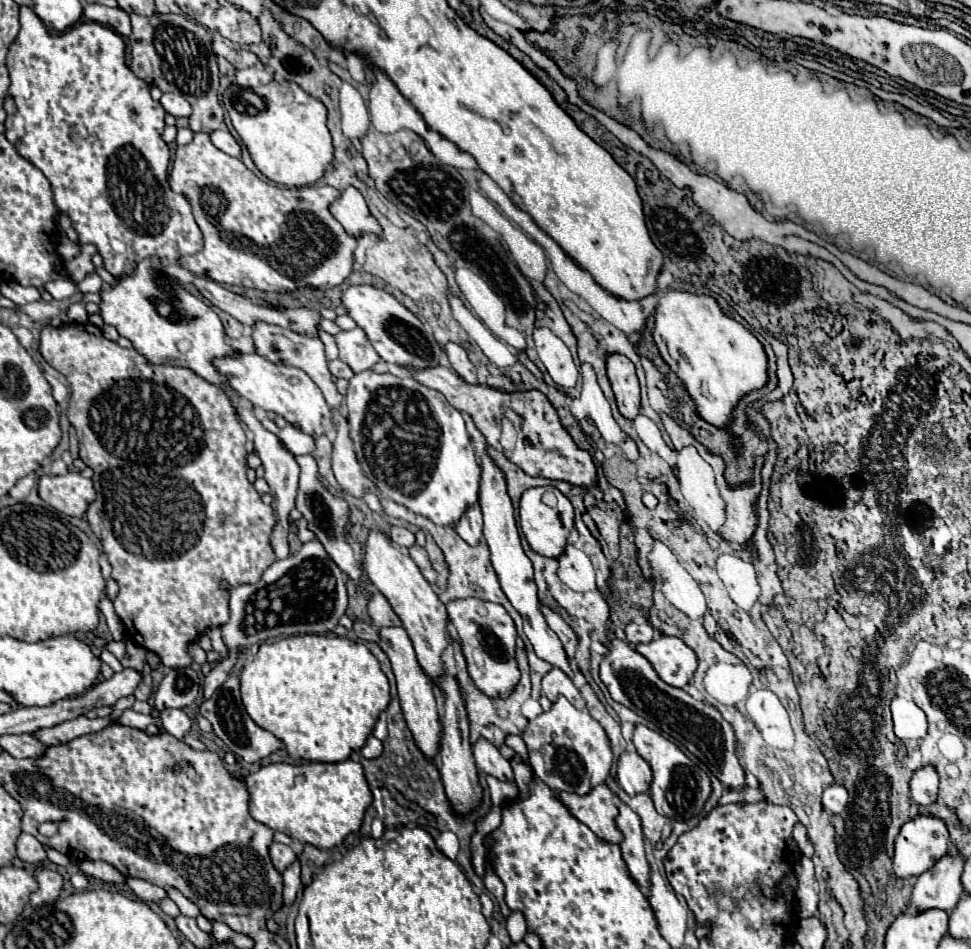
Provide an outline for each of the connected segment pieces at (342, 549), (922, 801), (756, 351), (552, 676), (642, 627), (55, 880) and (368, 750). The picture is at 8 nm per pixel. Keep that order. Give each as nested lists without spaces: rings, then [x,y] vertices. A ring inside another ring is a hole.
[[[295,456],[298,466],[300,466],[300,488],[298,488],[298,498],[296,498],[296,508],[302,512],[302,516],[308,520],[310,530],[316,534],[318,540],[322,540],[326,552],[330,554],[330,558],[342,568],[344,574],[348,574],[350,578],[360,578],[362,570],[356,564],[354,558],[354,550],[350,548],[346,536],[344,536],[344,524],[348,518],[348,504],[336,496],[332,496],[318,480],[318,468],[312,456]]]
[[[932,764],[918,768],[910,778],[912,800],[918,802],[920,806],[932,804],[936,800],[936,794],[938,794],[938,784],[940,784],[940,776]]]
[[[662,292],[658,306],[656,306],[656,328],[654,328],[654,342],[658,346],[660,356],[664,362],[678,374],[678,378],[686,384],[688,394],[696,402],[698,414],[722,428],[732,418],[732,408],[738,404],[738,400],[766,384],[766,354],[762,344],[752,336],[750,330],[746,330],[736,320],[722,314],[718,302],[712,296],[698,296],[688,292]]]
[[[552,668],[544,678],[542,678],[542,692],[548,696],[548,700],[556,700],[558,698],[558,694],[562,694],[562,696],[566,696],[576,708],[580,708],[580,710],[584,710],[584,700],[582,700],[582,696],[580,696],[580,692],[578,692],[578,688],[572,684],[572,680],[562,672],[562,670],[558,670],[558,668]]]
[[[632,620],[626,626],[626,638],[630,644],[638,644],[638,642],[650,642],[654,638],[654,628],[650,622],[636,622]]]
[[[42,870],[38,876],[38,890],[30,896],[30,902],[34,906],[38,904],[46,904],[46,902],[54,902],[60,892],[62,892],[62,876],[56,870]]]
[[[368,736],[366,744],[364,744],[364,748],[360,752],[362,752],[364,758],[378,758],[380,752],[382,752],[382,742],[378,738],[374,738],[374,736]]]

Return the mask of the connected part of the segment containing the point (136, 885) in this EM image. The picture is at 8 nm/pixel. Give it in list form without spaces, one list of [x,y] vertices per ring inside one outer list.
[[[126,878],[126,884],[134,890],[134,894],[144,900],[144,902],[160,902],[164,898],[168,898],[166,890],[160,886],[154,886],[146,880],[134,880],[134,878]]]

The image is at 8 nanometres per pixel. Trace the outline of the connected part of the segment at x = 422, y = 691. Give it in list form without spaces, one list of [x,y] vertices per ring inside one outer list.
[[[382,628],[380,630],[380,646],[392,662],[402,714],[404,714],[406,724],[414,736],[414,742],[420,748],[420,752],[426,756],[426,760],[434,762],[434,756],[438,756],[438,740],[442,740],[442,722],[438,716],[434,684],[420,668],[416,654],[414,654],[414,648],[412,648],[412,642],[410,642],[404,628]]]

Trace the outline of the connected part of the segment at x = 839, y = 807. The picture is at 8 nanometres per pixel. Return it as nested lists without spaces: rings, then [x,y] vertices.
[[[832,784],[822,794],[822,804],[830,814],[840,814],[848,804],[848,792],[840,784]]]

